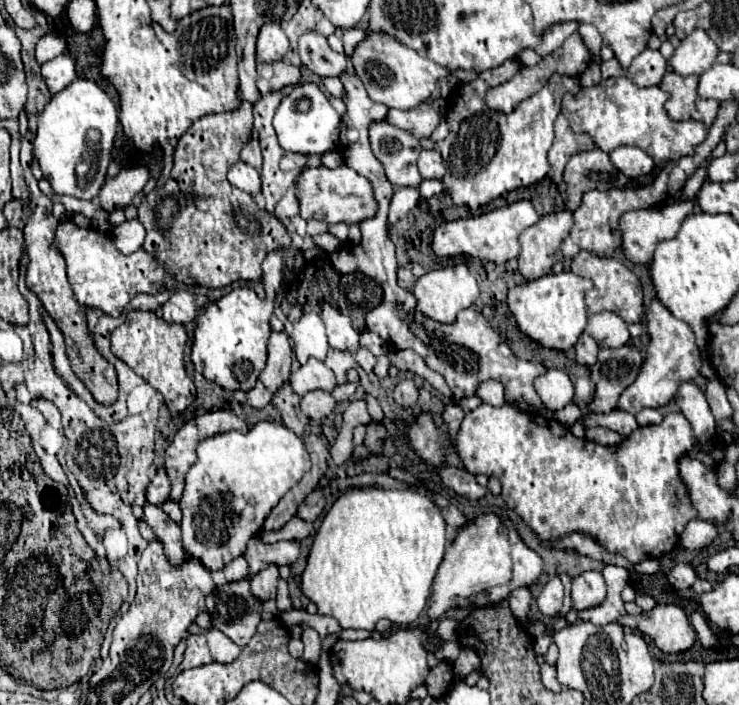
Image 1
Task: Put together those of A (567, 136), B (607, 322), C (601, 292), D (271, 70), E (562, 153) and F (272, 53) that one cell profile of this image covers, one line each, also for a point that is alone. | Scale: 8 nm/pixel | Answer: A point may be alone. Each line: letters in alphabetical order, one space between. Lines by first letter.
A E
B
C
D
F

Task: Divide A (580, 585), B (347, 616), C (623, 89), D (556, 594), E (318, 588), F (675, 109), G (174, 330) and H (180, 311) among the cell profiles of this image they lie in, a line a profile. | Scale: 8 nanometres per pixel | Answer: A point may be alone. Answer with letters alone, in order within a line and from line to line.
A
B E
C
D
F
G
H

